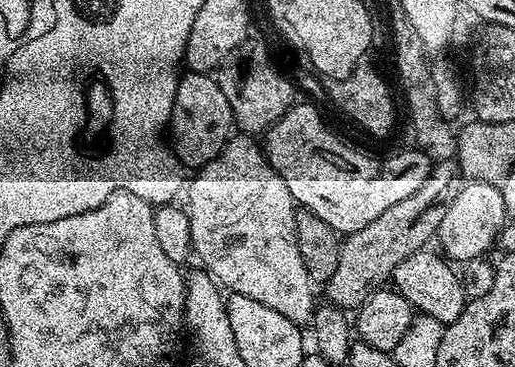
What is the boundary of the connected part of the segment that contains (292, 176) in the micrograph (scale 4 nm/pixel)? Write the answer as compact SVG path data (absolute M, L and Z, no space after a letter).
M300 101L291 106L265 132L265 153L267 162L285 180L285 188L295 198L296 203L302 209L313 212L329 224L329 228L340 232L350 232L365 228L365 224L373 224L385 208L393 208L393 204L401 204L401 200L406 200L408 196L413 196L421 184L431 175L432 159L428 158L422 150L410 148L403 150L400 154L391 154L387 159L374 158L371 154L366 154L363 150L354 150L347 142L342 142L329 127L323 123L323 118L319 115L319 110L309 103Z

